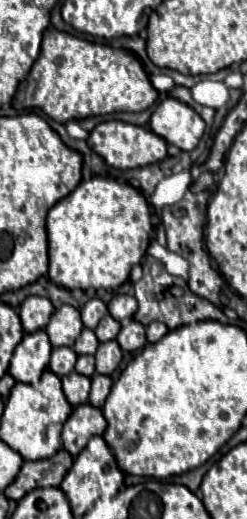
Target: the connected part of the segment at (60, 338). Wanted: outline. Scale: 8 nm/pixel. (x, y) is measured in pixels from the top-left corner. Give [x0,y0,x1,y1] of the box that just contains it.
[45,306,83,346]

